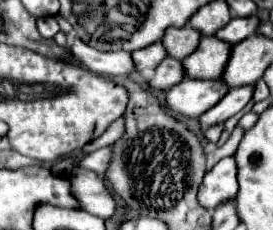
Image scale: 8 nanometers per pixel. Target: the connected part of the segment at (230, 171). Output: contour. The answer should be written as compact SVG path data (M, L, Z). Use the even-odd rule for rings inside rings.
M235 157L221 159L211 171L205 173L205 179L199 187L199 203L213 211L219 203L237 195L237 163Z

